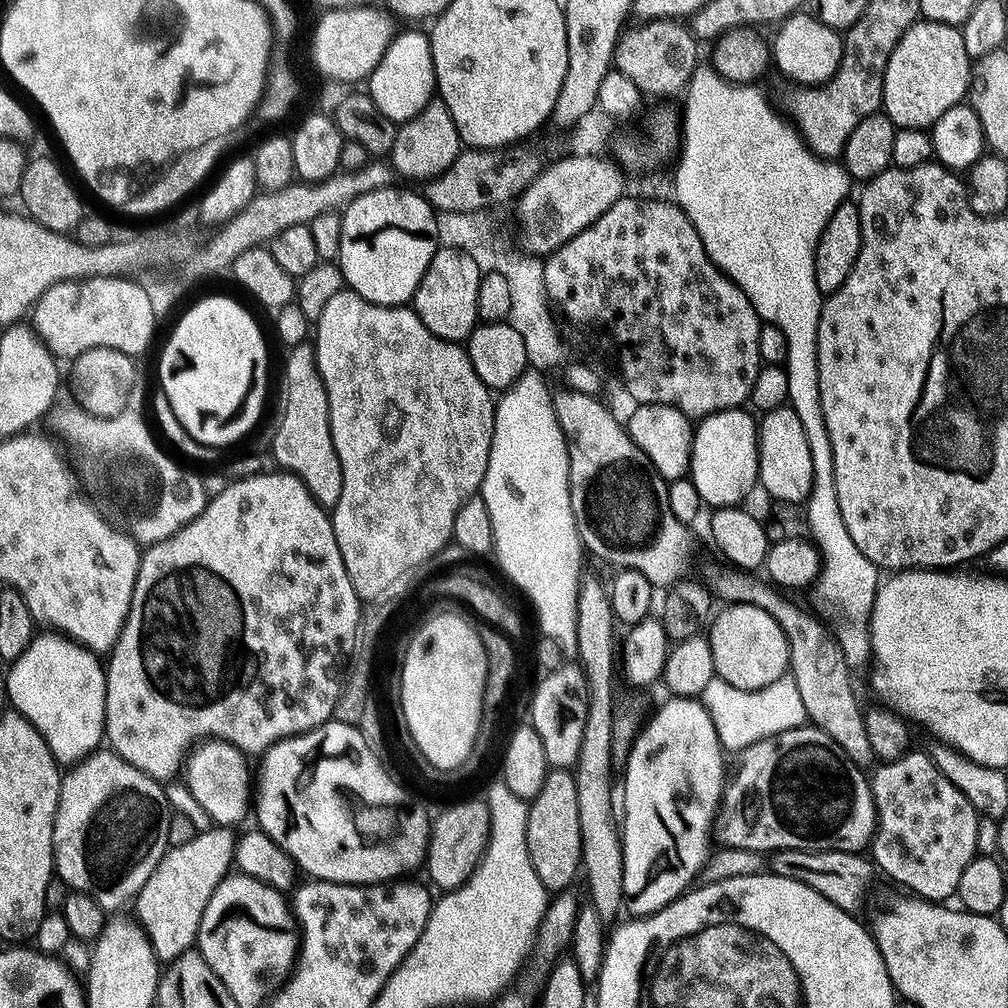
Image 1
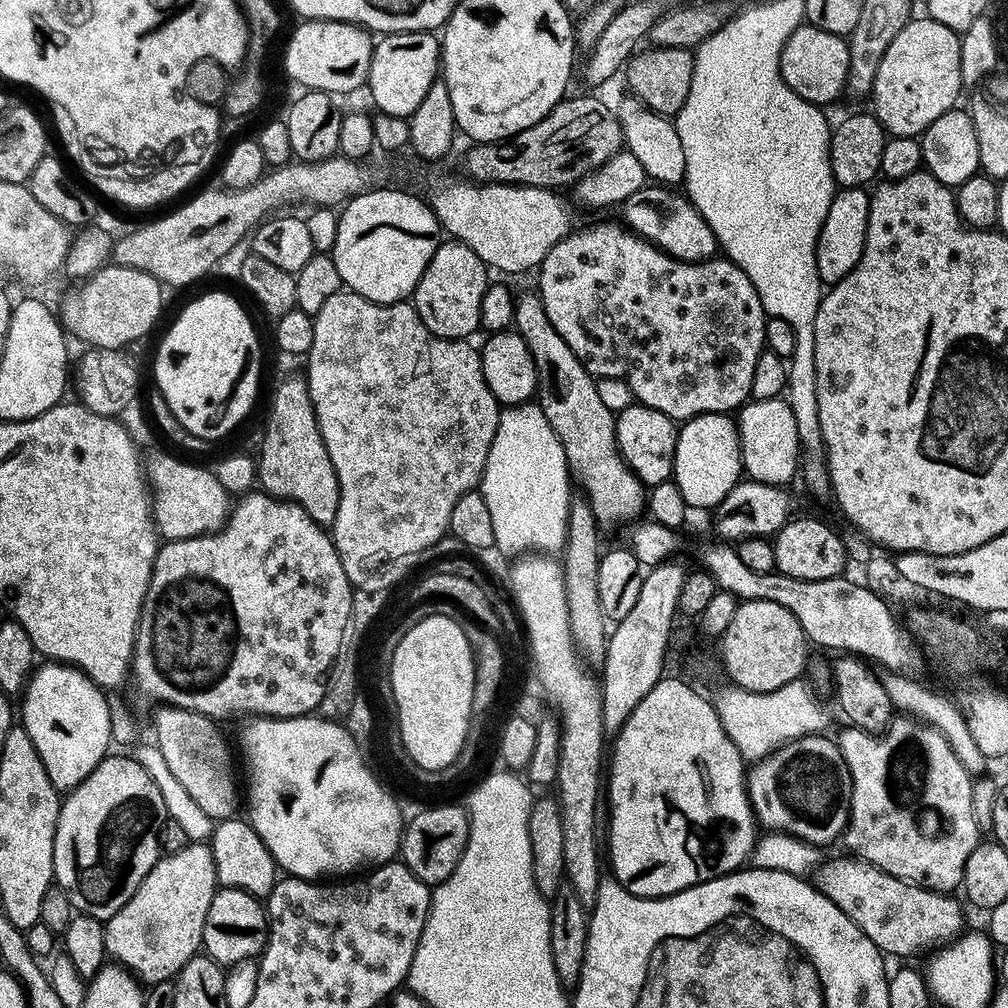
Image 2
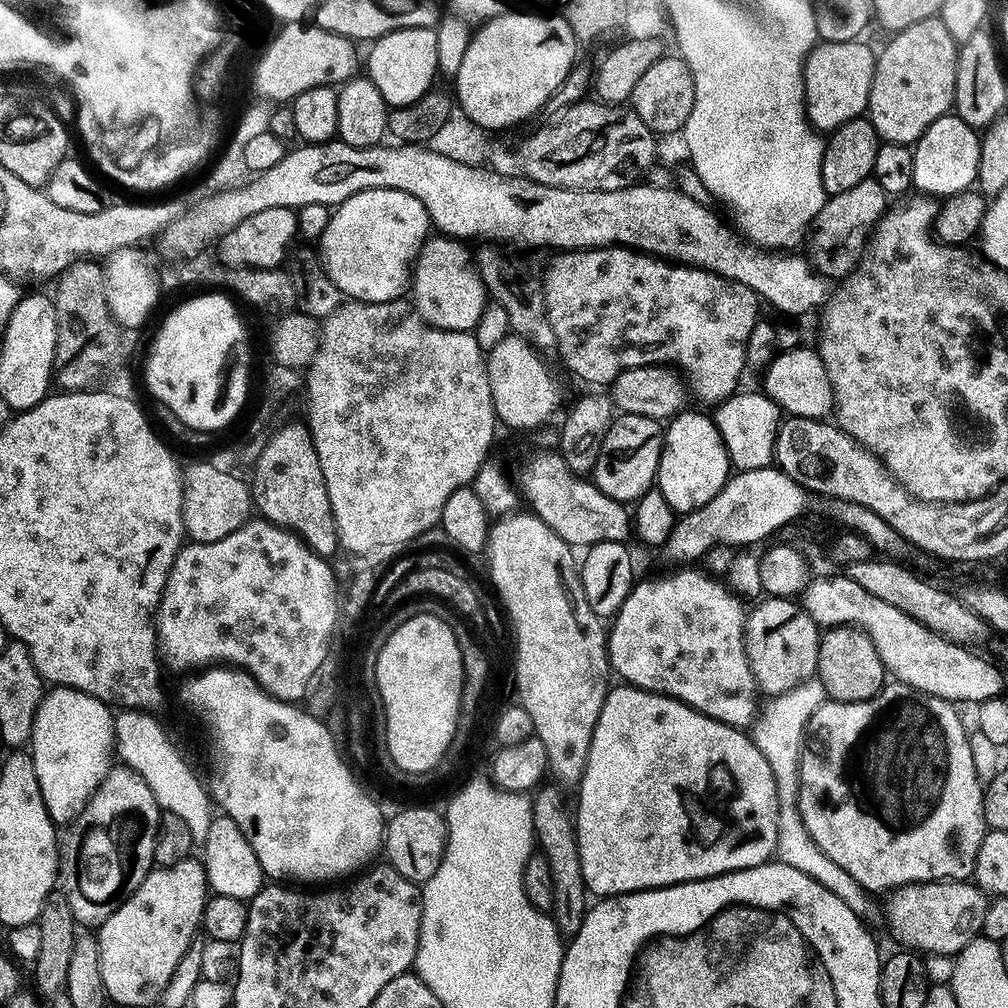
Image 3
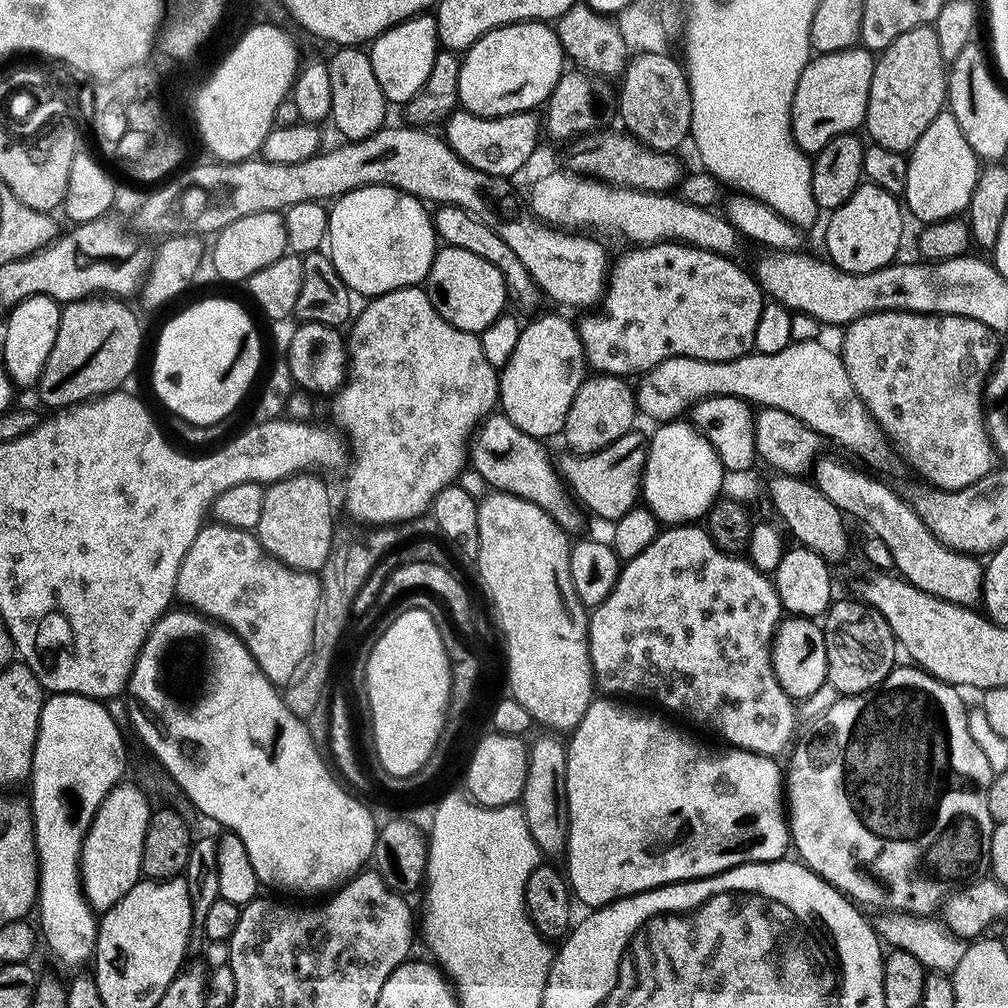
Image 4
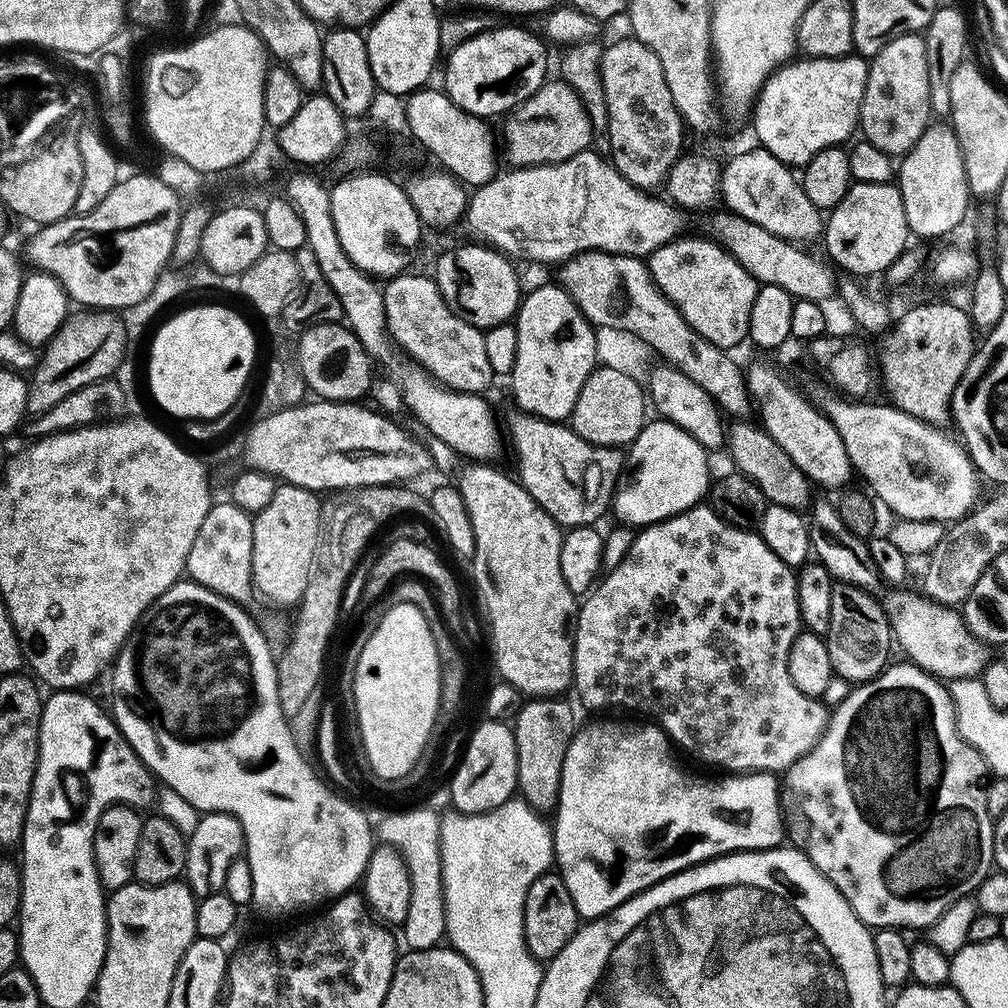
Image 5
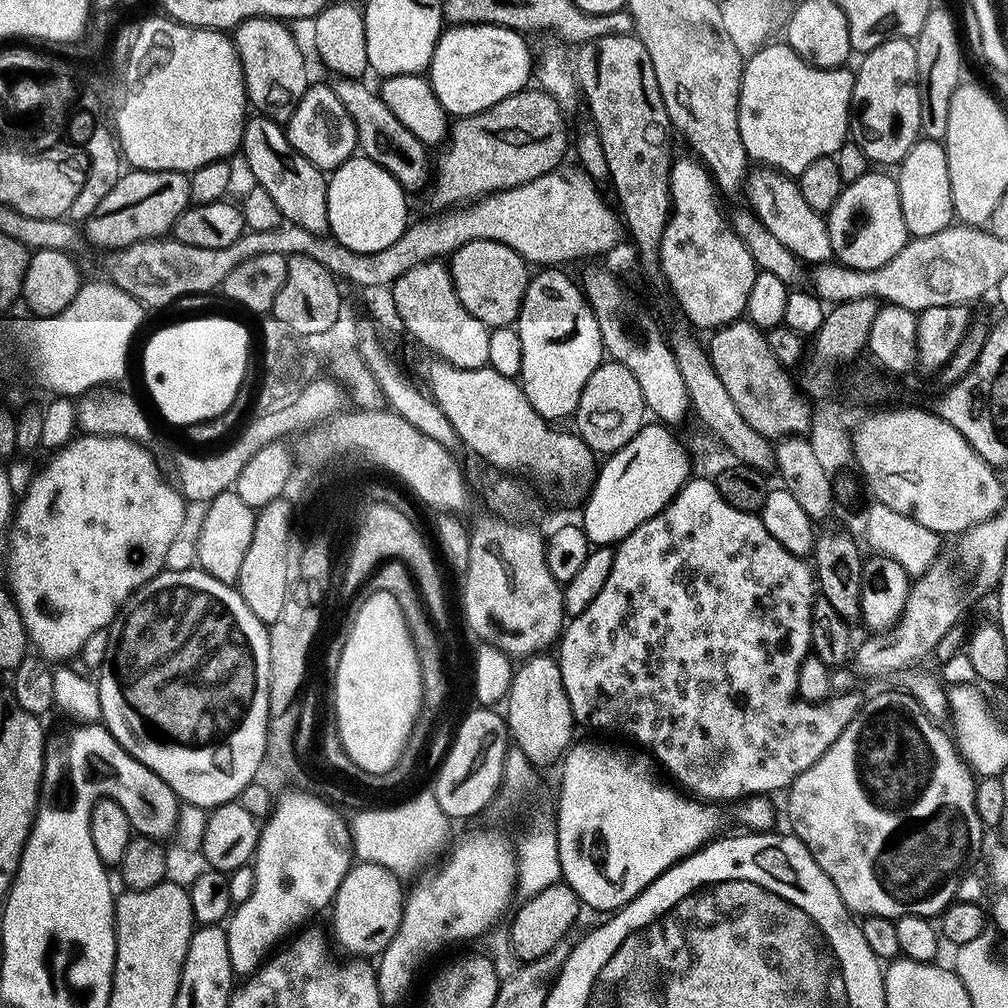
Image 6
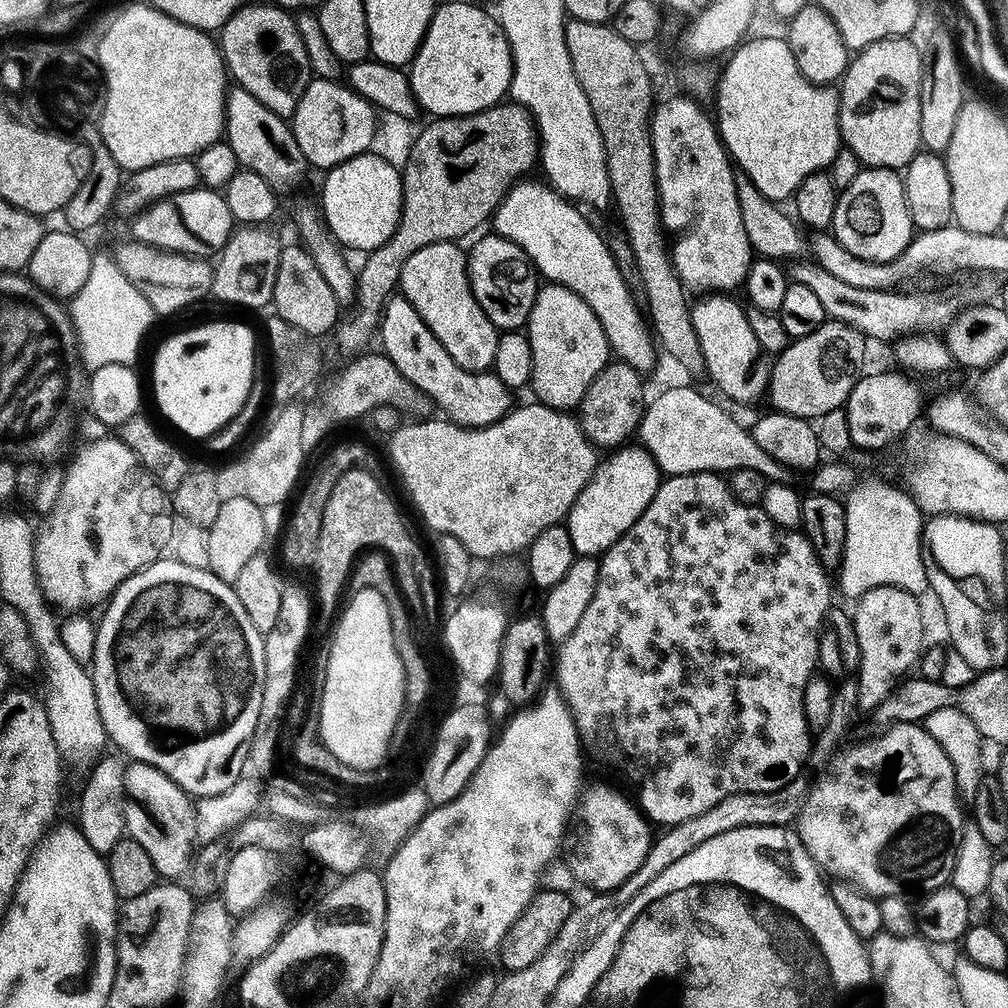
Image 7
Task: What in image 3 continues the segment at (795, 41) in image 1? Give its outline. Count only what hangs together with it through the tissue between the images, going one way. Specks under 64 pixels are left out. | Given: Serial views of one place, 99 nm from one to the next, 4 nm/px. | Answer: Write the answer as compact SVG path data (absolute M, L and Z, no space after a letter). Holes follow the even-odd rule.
M860 38L850 42L825 40L817 43L804 59L802 104L806 109L808 123L821 133L831 133L846 122L865 115L877 53L871 52L864 42Z

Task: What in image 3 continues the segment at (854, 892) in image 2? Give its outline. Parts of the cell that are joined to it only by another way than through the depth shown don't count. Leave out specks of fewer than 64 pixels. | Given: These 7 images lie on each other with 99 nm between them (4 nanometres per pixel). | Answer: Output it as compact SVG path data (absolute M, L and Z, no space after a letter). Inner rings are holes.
M931 880L925 884L903 884L887 893L882 916L903 947L928 956L955 957L983 933L989 897L968 880Z

